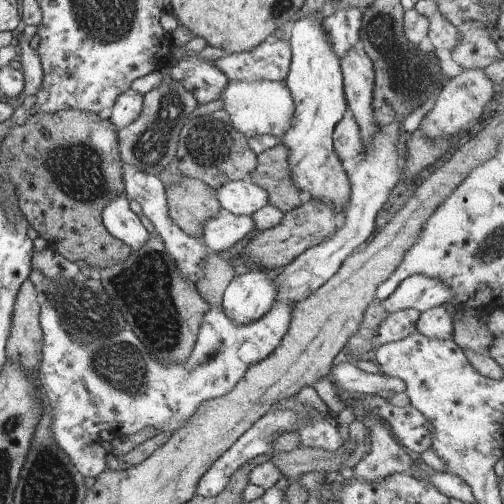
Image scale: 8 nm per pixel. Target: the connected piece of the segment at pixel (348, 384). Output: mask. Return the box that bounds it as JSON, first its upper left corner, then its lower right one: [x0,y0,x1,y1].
[330,360,407,397]

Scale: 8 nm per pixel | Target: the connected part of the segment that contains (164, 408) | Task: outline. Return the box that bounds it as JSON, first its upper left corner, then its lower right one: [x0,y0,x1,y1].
[38,297,292,478]

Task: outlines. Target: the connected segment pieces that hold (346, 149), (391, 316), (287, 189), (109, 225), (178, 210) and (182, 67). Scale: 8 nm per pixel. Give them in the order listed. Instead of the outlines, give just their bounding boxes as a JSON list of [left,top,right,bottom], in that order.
[[333,118,364,162],[372,309,420,347],[250,142,306,213],[102,194,151,251],[165,177,222,239],[169,57,230,104]]

